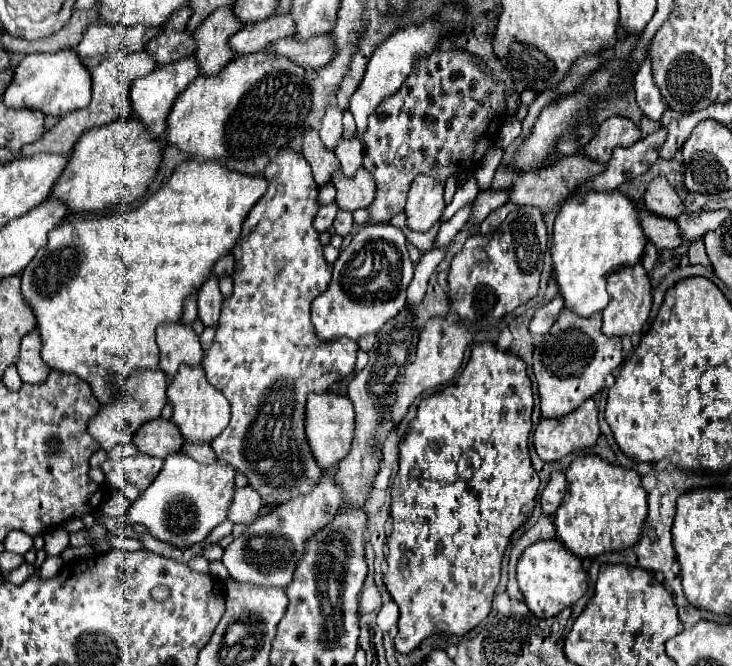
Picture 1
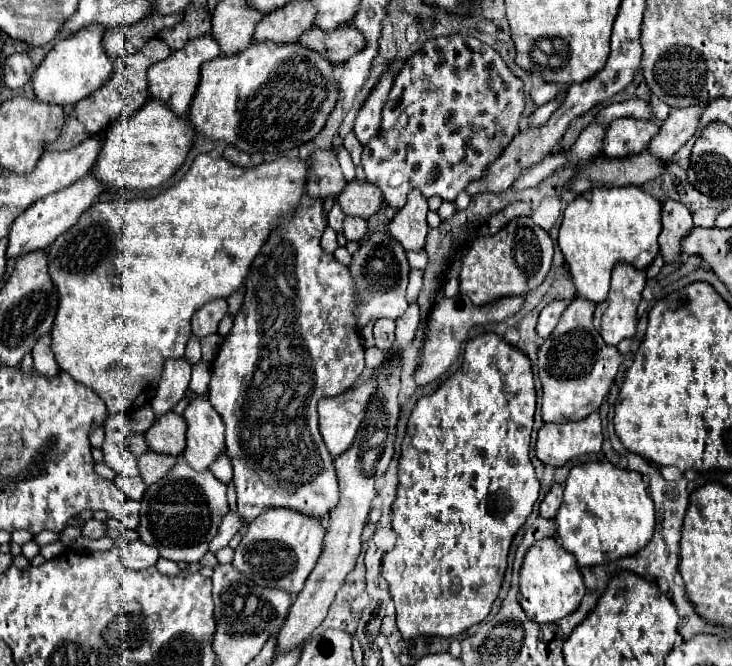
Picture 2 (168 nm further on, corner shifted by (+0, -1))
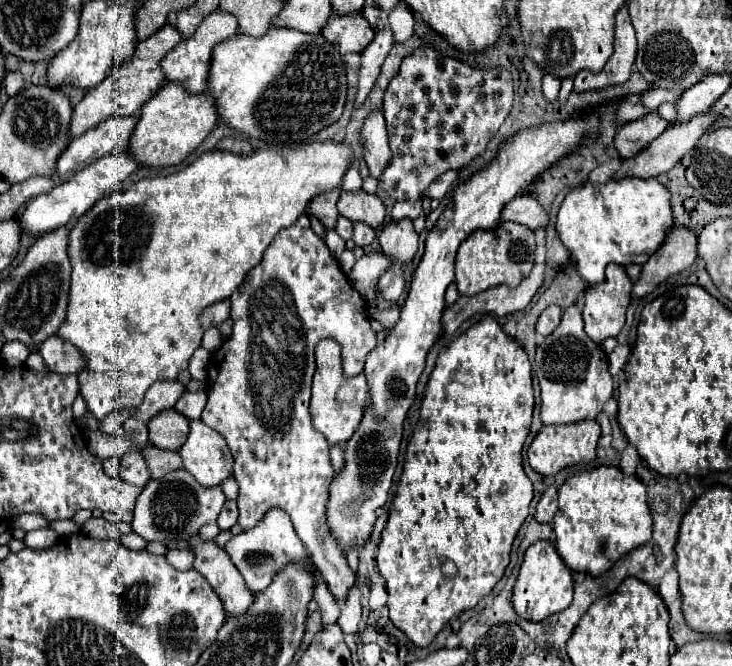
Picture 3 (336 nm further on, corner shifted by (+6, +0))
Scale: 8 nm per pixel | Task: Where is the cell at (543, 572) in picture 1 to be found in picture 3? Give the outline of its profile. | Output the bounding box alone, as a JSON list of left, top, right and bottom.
[513,541,573,621]

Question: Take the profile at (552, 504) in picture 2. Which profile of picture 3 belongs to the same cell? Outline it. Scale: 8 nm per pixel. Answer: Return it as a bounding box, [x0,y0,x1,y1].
[535,487,559,523]

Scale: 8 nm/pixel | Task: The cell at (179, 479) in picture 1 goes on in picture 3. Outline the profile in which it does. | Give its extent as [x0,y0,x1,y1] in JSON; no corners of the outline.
[131,469,227,545]

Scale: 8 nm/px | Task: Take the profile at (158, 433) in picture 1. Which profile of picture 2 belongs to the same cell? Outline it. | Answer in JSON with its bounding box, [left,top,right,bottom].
[145,412,185,456]

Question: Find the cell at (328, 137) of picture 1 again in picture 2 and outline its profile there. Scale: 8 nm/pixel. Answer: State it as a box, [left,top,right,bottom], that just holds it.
[337,148,355,180]

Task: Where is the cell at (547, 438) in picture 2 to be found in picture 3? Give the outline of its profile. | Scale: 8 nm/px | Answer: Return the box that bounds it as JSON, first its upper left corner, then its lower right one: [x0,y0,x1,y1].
[527,421,601,477]

